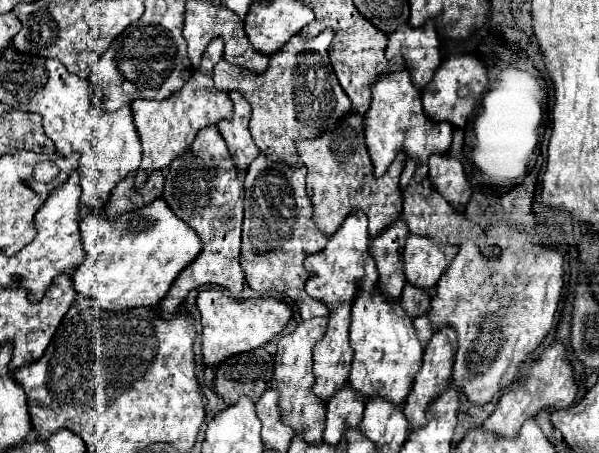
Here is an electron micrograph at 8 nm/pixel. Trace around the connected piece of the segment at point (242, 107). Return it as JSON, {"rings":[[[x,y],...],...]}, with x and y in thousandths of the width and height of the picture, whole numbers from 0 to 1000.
{"rings":[[[386,201],[382,219],[389,223],[389,263],[369,267],[362,276],[362,285],[382,325],[382,338],[389,347],[389,360],[392,360],[399,386],[409,386],[419,355],[432,342],[432,329],[426,325],[419,294],[416,294],[419,232],[399,201]]]}

